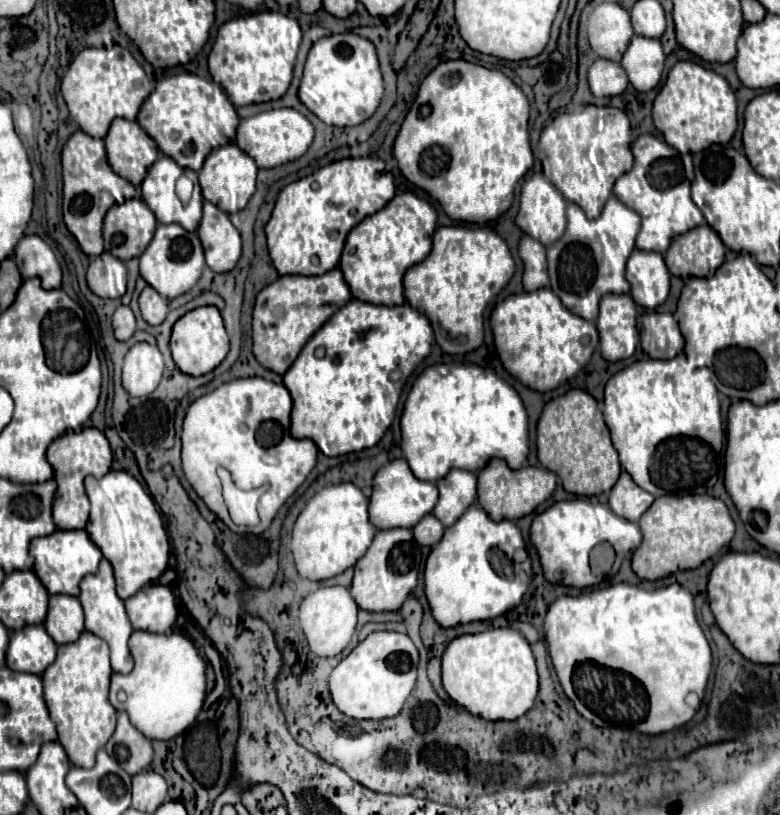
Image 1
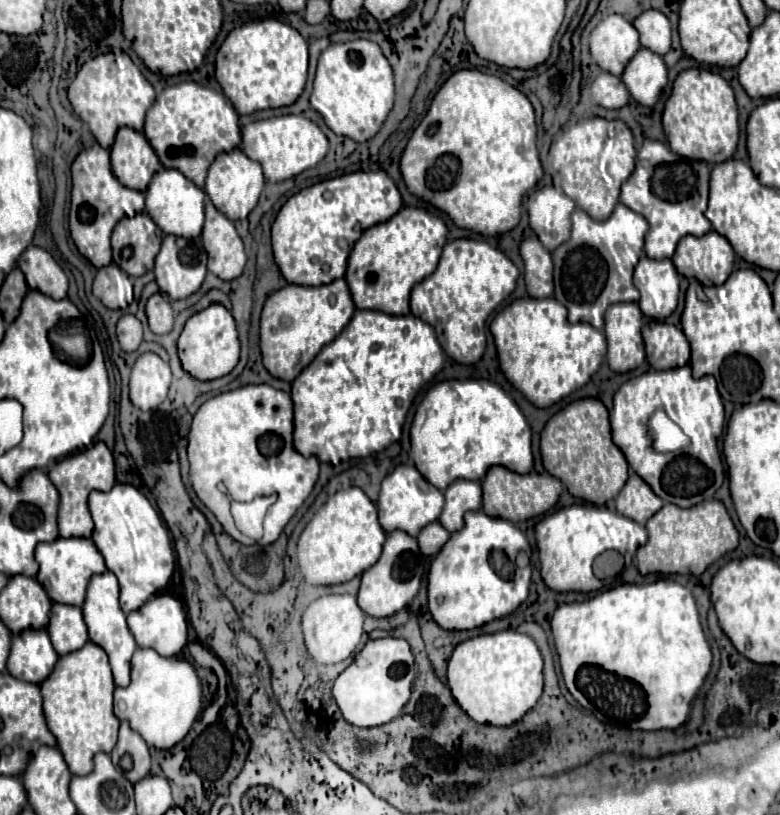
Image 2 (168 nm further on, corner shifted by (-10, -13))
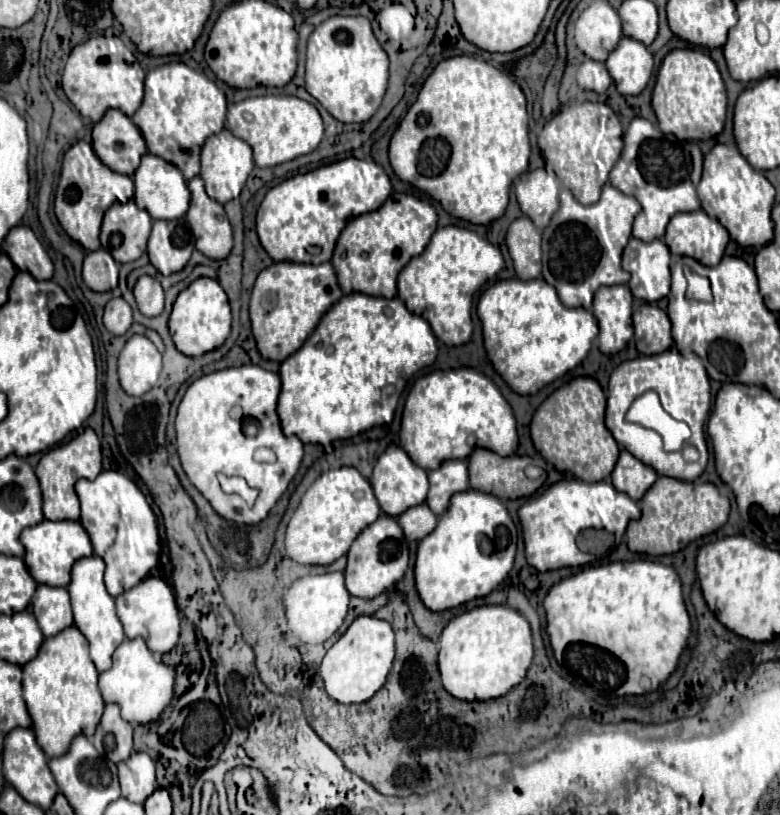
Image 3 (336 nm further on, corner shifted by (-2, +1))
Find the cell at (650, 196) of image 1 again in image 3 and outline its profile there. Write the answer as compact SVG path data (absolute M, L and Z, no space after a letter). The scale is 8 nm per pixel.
M634 118L630 122L630 126L624 132L624 150L620 160L616 162L616 166L610 172L610 184L614 188L618 188L620 192L636 198L642 206L642 212L636 216L634 220L634 228L632 228L632 236L644 240L644 242L652 242L654 238L662 238L668 220L676 214L676 212L692 212L700 208L698 196L696 196L696 186L700 182L702 176L702 152L698 148L696 142L688 140L688 142L678 142L676 138L664 134L658 126L654 126L650 120L644 118Z

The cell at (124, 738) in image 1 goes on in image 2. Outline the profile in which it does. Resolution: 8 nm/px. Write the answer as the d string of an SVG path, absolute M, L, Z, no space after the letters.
M126 720L120 724L120 736L118 736L116 748L112 750L112 760L114 760L114 756L122 758L124 754L132 756L132 762L134 762L134 766L124 772L124 776L132 784L150 774L150 750L148 750L148 744L142 740L142 736L138 732L134 732L126 724Z

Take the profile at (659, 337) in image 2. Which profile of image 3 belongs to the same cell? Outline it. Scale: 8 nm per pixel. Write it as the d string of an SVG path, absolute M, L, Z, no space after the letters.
M642 304L634 314L634 342L636 350L644 356L654 356L670 350L674 340L670 334L670 320L664 310L652 304Z

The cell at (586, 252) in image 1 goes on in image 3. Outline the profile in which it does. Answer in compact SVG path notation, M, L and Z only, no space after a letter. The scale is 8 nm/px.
M612 184L602 188L596 204L580 204L570 190L560 190L560 208L542 232L542 276L558 290L564 306L592 308L592 296L600 286L626 284L630 274L622 270L620 256L632 234L632 222L642 210L638 200L622 194Z

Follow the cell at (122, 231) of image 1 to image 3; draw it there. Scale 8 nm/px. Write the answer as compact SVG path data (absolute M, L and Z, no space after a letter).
M134 202L112 204L102 220L100 244L116 262L134 262L146 252L152 218Z

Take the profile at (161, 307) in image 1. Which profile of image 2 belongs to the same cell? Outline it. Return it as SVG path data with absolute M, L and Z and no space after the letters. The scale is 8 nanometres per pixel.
M154 294L146 304L148 326L154 334L168 334L174 324L174 310L162 294Z

